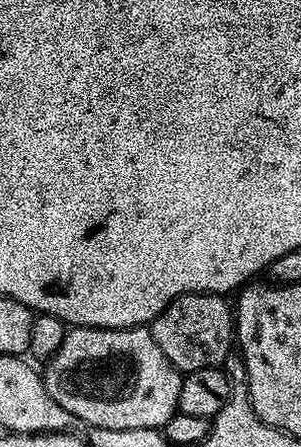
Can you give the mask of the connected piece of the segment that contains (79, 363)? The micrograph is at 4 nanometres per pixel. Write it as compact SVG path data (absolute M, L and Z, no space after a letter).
M146 326L126 327L125 329L101 329L100 327L71 327L67 332L65 341L61 341L61 349L53 353L51 358L46 360L42 368L43 384L45 389L49 389L49 397L61 405L69 413L73 413L80 424L87 423L88 428L100 427L101 429L153 429L162 428L173 417L179 409L179 390L183 384L183 375L174 365L161 353L157 341L153 341L150 330Z

